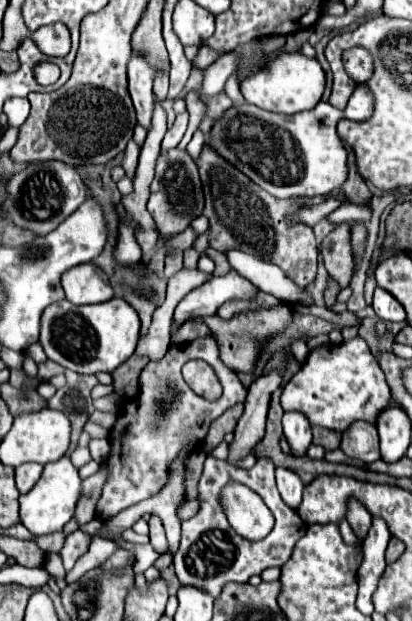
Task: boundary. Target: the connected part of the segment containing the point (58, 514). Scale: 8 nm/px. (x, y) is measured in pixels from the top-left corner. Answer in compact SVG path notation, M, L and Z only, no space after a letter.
M64 456L58 462L46 464L42 478L34 486L34 490L30 490L26 496L20 496L20 520L36 536L60 532L64 524L72 520L80 496L82 496L82 478L78 476L78 468L74 468L70 458Z

